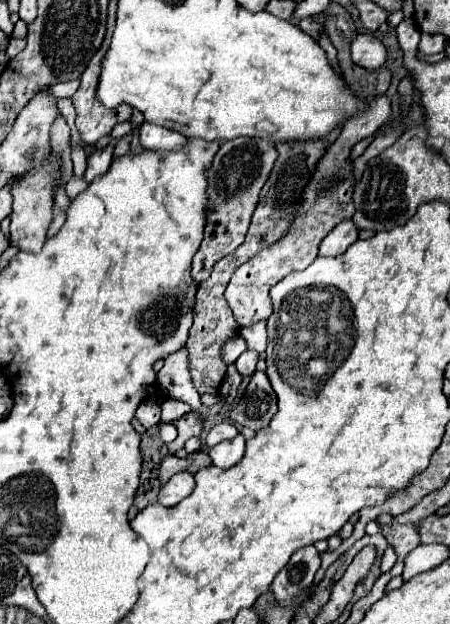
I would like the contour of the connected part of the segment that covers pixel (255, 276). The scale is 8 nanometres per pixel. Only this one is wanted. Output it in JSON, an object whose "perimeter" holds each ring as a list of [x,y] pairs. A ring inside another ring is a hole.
{"perimeter":[[[383,94],[383,96],[377,96],[375,102],[371,102],[369,110],[365,110],[357,118],[351,118],[349,122],[345,122],[339,138],[327,148],[327,154],[317,164],[317,170],[311,176],[307,190],[303,192],[303,206],[291,224],[291,232],[287,236],[283,236],[279,242],[275,242],[273,246],[269,246],[269,250],[263,250],[261,254],[253,256],[249,262],[245,262],[243,266],[239,266],[235,270],[231,282],[227,284],[225,298],[227,298],[227,302],[233,310],[233,316],[239,324],[249,326],[249,324],[255,324],[259,320],[267,320],[271,310],[273,310],[271,298],[269,298],[271,286],[275,286],[289,272],[307,268],[317,256],[319,242],[339,222],[353,216],[353,212],[355,212],[353,194],[351,194],[351,190],[353,190],[353,176],[351,176],[353,164],[349,160],[349,150],[359,140],[373,136],[379,130],[379,126],[383,122],[387,122],[389,118],[391,118],[391,98]]]}

